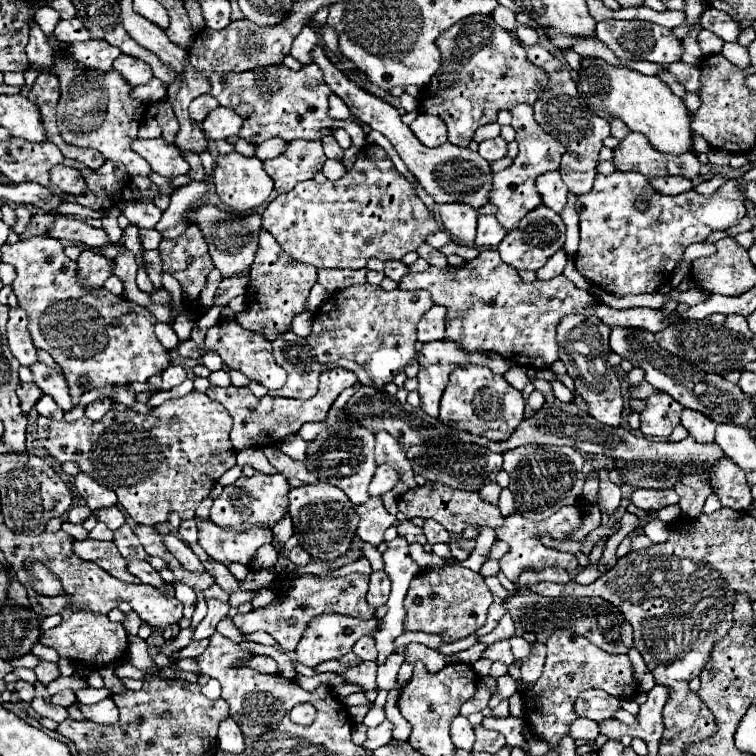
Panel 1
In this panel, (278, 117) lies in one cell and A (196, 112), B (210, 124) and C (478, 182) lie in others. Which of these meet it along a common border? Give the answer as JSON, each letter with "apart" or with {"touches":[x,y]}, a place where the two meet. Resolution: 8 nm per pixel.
{"A":{"touches":[214,97]},"B":{"touches":[236,113]},"C":{"touches":[323,76]}}

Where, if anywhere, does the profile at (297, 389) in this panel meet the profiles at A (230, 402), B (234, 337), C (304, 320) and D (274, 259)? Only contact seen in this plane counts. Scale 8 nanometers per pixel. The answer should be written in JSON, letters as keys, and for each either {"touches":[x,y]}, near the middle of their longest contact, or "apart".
{"A":{"touches":[296,398]},"B":{"touches":[280,367]},"C":{"touches":[300,336]},"D":{"touches":[280,336]}}

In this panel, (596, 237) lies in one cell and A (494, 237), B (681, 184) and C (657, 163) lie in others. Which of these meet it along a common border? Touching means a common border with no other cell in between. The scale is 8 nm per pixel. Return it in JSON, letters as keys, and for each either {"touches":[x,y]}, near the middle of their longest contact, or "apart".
{"A":"apart","B":{"touches":[666,194]},"C":{"touches":[634,171]}}

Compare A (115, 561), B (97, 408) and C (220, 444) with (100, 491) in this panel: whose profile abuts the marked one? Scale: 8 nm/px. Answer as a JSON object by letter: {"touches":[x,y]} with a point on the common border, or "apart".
{"A":"apart","B":"apart","C":{"touches":[101,484]}}

